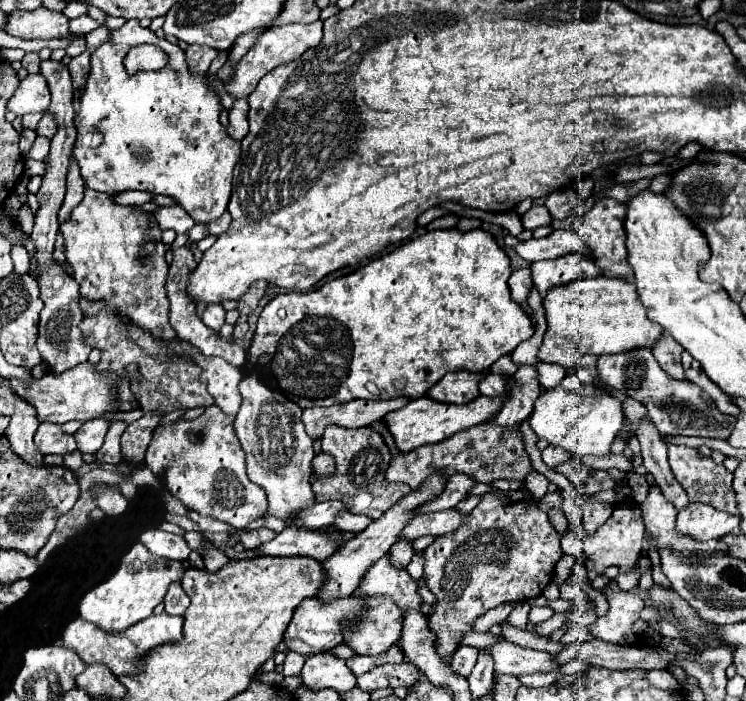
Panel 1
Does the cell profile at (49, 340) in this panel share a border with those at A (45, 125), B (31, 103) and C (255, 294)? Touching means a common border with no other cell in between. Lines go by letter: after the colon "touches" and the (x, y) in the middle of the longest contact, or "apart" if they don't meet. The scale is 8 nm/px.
A: touches (54, 122)
B: touches (48, 88)
C: apart

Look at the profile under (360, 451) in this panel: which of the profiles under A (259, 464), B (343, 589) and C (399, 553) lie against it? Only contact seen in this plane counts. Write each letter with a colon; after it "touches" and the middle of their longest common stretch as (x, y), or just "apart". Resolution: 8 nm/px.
A: touches (313, 493)
B: touches (392, 505)
C: apart

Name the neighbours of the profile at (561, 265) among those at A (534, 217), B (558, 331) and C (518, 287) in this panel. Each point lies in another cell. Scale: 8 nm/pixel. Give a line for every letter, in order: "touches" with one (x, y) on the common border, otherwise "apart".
A: apart
B: touches (569, 282)
C: touches (531, 276)

